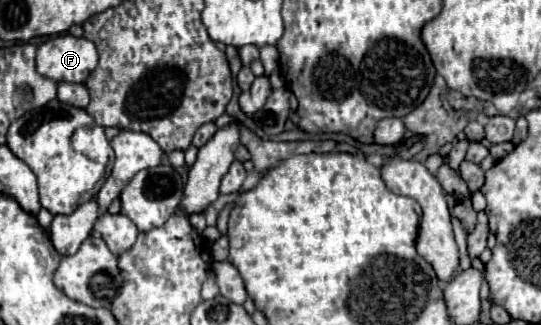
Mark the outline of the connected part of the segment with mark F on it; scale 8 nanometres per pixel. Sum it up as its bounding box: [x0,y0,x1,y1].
[36,35,98,83]

